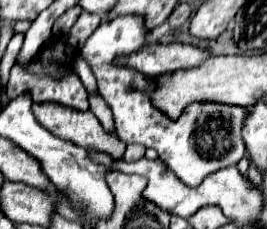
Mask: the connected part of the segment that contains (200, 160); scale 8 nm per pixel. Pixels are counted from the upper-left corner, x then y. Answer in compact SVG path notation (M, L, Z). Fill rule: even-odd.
M120 16L112 22L102 22L96 32L86 40L82 56L96 76L100 96L112 108L118 138L126 144L142 144L146 148L154 148L160 160L176 174L176 178L180 178L180 182L184 182L186 186L198 186L214 170L236 166L244 158L242 124L248 112L240 106L212 102L190 104L184 114L174 122L166 114L158 112L150 104L154 82L148 76L138 74L136 70L114 66L116 56L132 54L144 46L146 32L148 30L144 28L144 20L140 20L138 16Z

